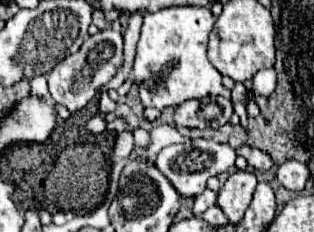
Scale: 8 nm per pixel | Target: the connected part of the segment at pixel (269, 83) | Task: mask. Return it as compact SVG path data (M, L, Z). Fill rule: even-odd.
M266 69L266 71L258 71L258 75L254 75L254 93L268 97L274 93L276 89L276 71L274 69Z

